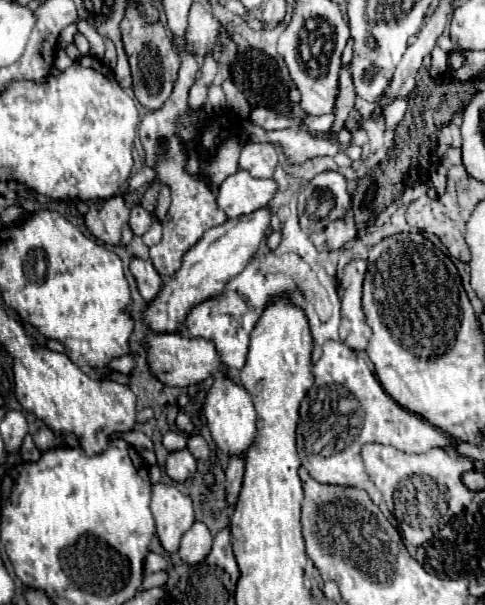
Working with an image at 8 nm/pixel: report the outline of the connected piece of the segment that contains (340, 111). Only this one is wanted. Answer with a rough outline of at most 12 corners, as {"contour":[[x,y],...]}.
{"contour":[[348,66],[338,78],[338,96],[334,104],[334,124],[328,136],[344,128],[348,112],[354,108],[354,84]]}

